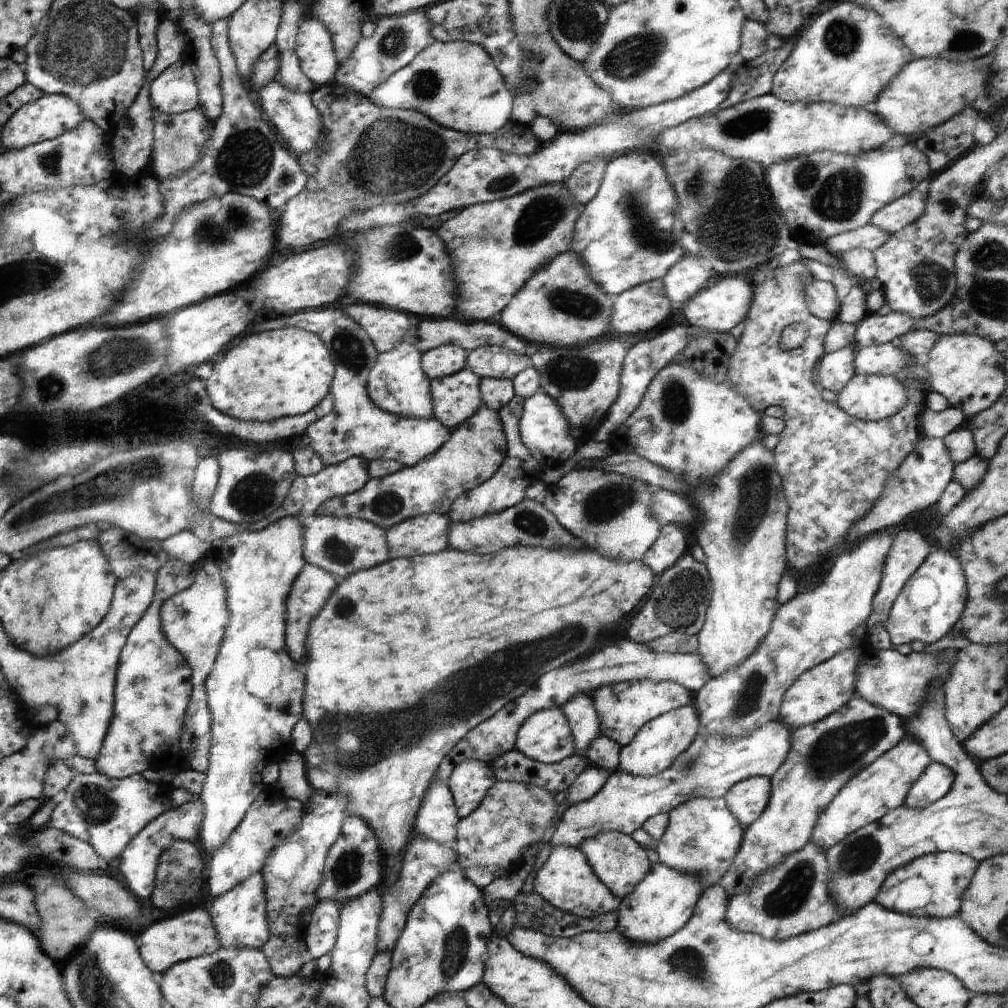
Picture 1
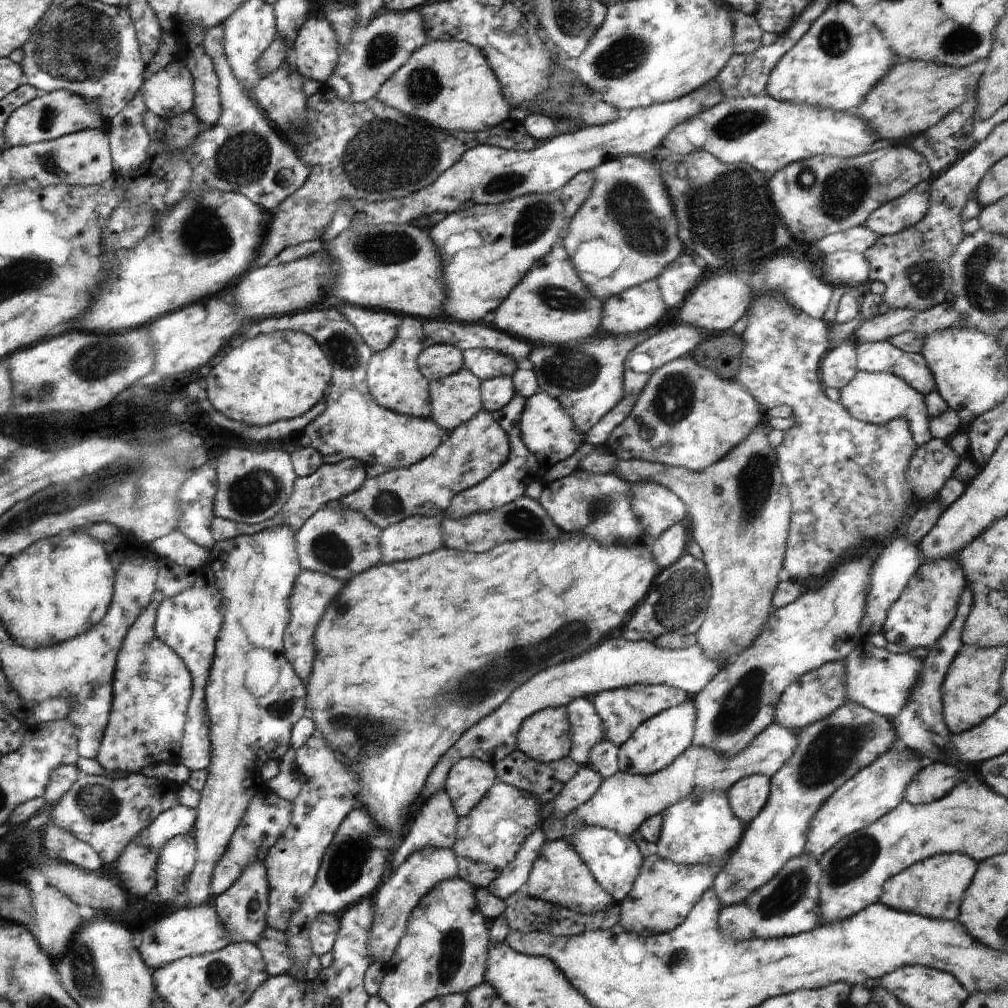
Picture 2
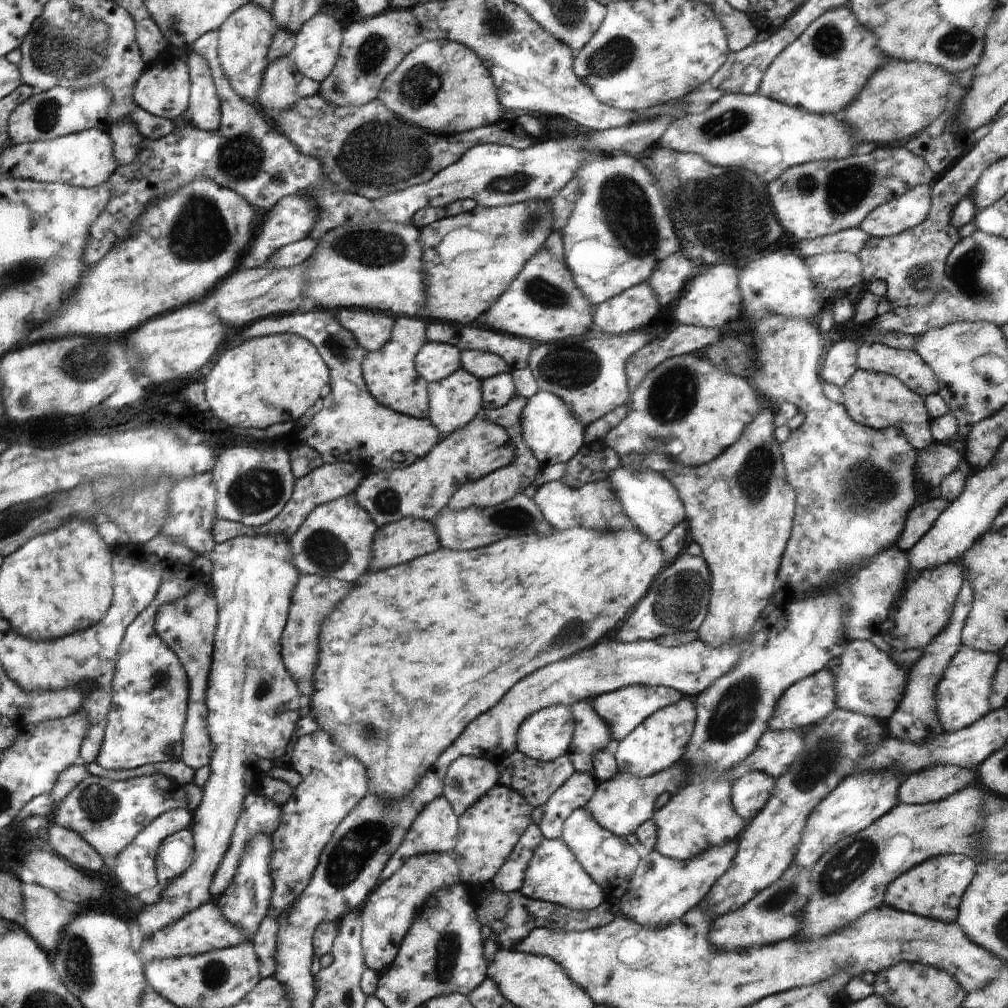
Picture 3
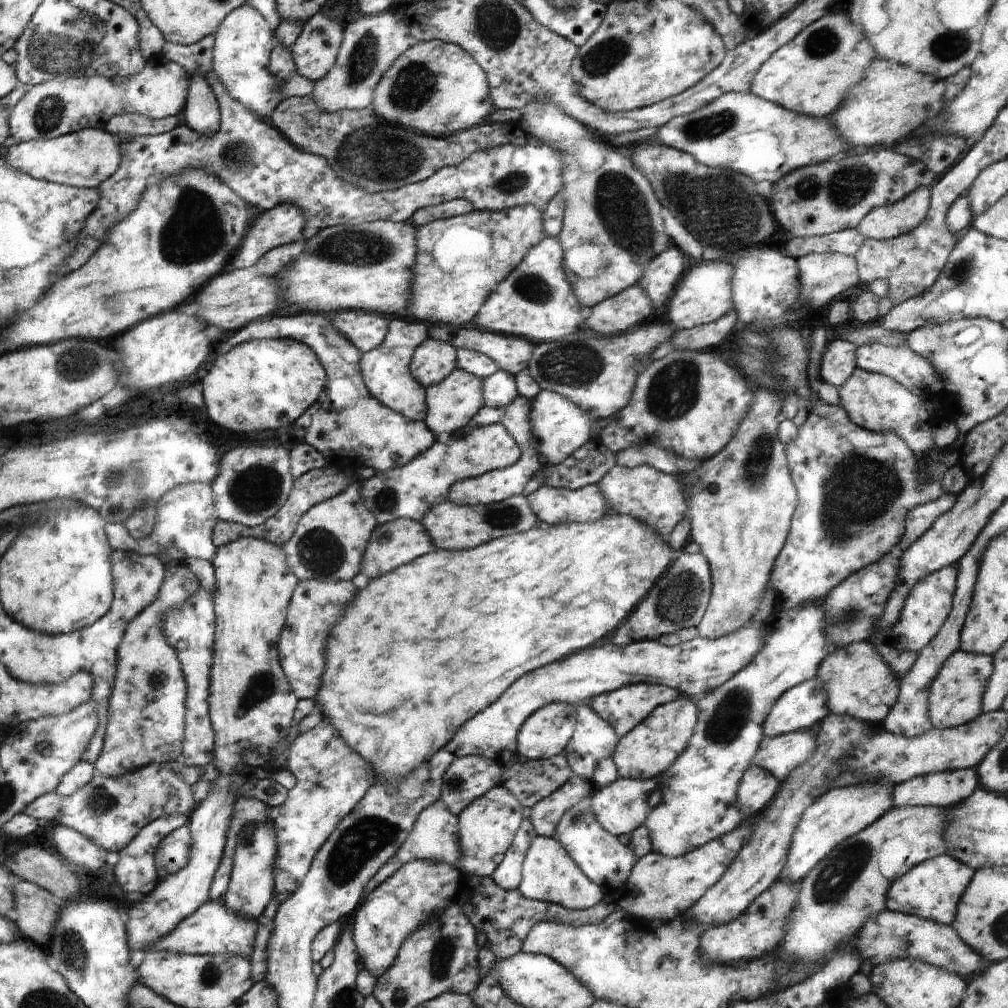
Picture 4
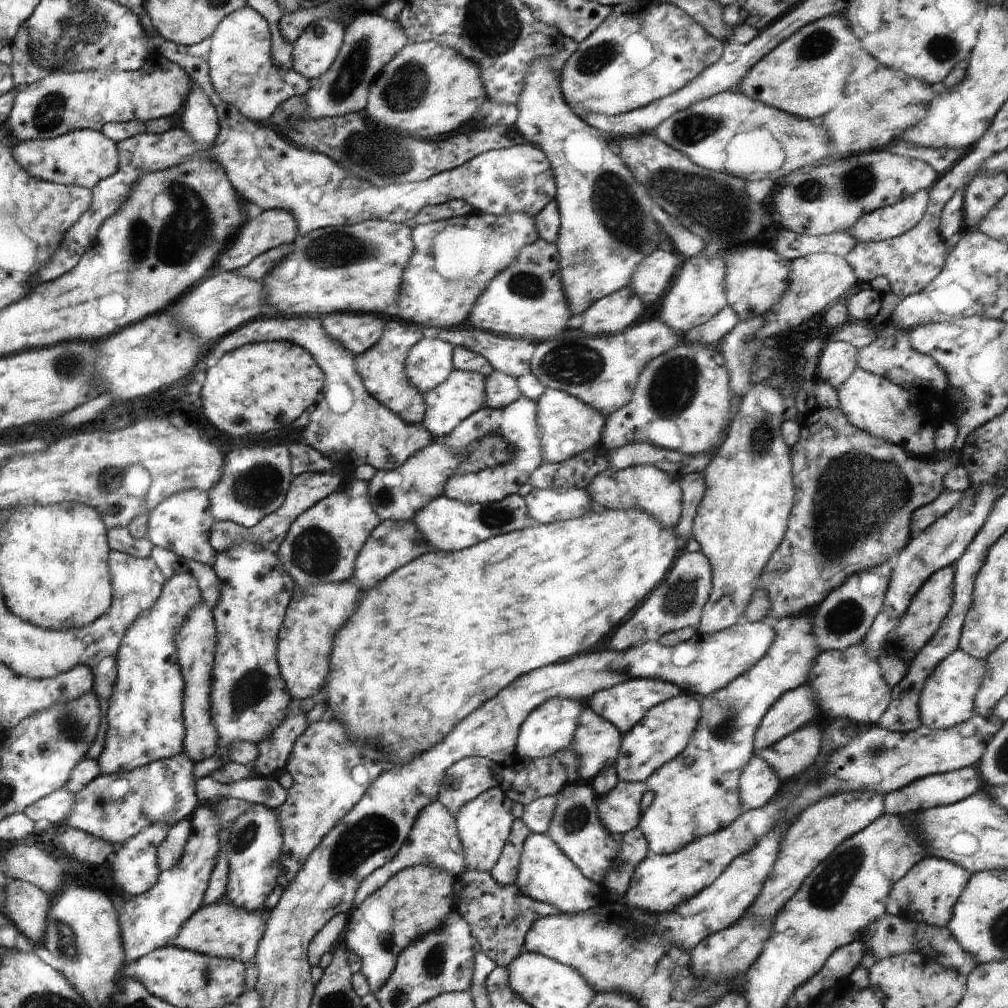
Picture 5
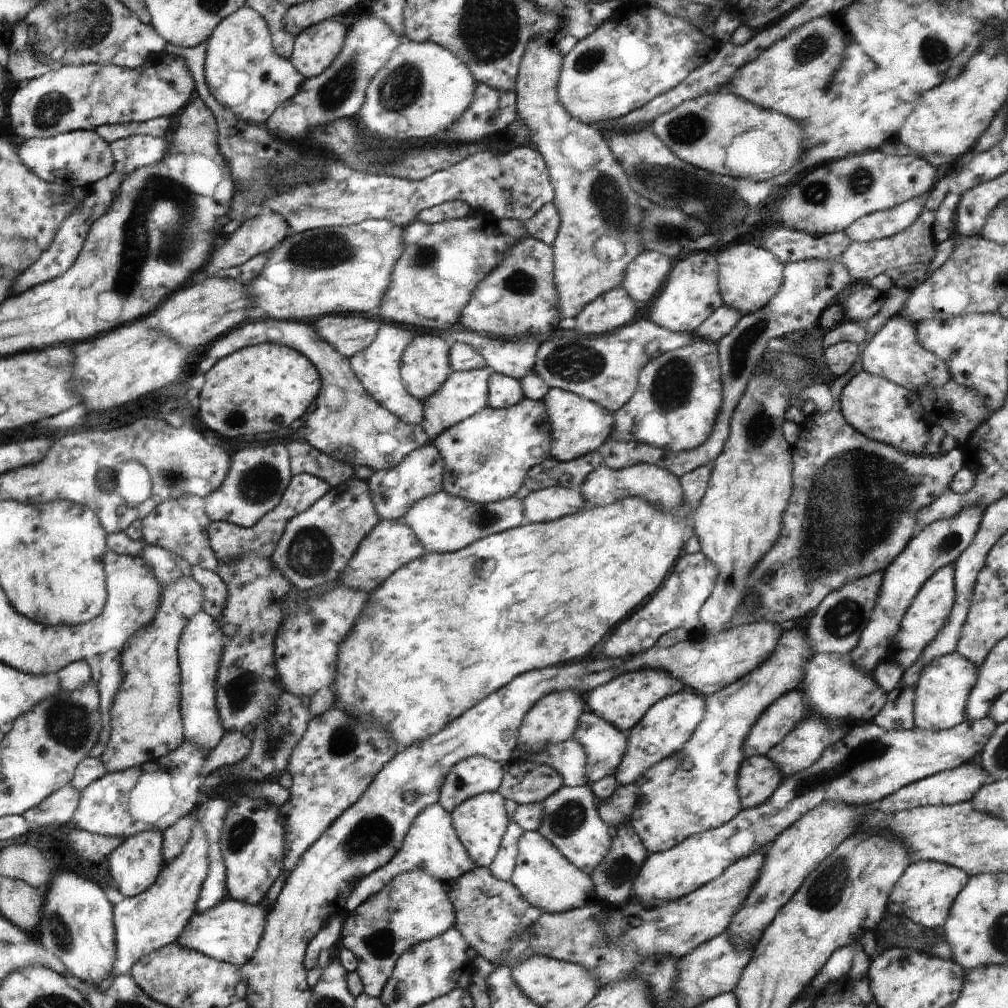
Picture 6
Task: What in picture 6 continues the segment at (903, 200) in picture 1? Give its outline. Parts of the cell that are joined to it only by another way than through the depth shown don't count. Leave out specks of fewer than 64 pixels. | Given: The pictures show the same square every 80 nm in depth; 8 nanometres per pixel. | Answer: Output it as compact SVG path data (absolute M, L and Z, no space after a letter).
M922 195L855 220L844 232L851 241L861 243L890 238L908 228L924 210L927 195Z

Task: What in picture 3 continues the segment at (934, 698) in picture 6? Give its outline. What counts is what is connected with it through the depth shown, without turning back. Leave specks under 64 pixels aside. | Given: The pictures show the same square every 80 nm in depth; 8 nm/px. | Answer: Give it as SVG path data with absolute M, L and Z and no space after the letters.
M961 645L936 687L937 717L944 731L956 732L970 726L994 709L990 697L1001 654L1002 651L974 650Z

